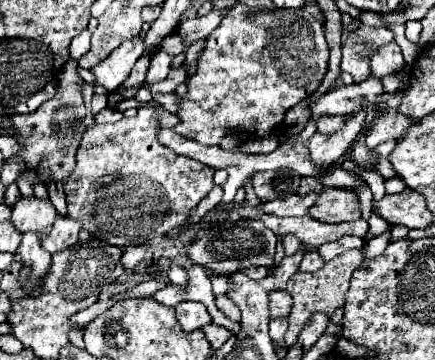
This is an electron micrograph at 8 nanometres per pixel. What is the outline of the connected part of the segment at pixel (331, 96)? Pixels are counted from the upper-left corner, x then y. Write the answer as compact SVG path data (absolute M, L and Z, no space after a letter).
M368 78L368 80L362 82L362 84L338 86L336 90L326 92L320 100L310 103L311 118L305 125L304 130L298 135L288 138L285 144L306 143L316 132L317 120L321 116L354 116L354 114L358 114L360 108L366 110L366 120L364 120L364 122L370 126L370 128L368 128L368 134L366 134L366 144L368 144L370 150L374 150L378 144L382 144L382 142L386 142L386 140L400 140L400 138L406 134L408 126L416 124L414 118L406 118L404 114L398 112L398 106L400 106L402 98L404 98L404 92L402 92L402 90L400 90L400 92L394 92L394 94L388 94L388 92L384 92L382 82L376 80L376 78Z

